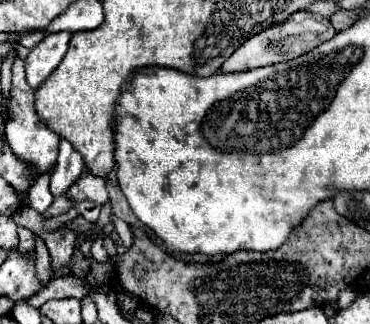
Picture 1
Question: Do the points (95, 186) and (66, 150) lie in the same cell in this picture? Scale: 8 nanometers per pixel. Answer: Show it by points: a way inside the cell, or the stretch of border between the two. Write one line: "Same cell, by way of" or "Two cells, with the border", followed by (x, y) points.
Two cells, with the border (67, 194), (68, 189), (82, 176), (82, 173), (86, 169)

